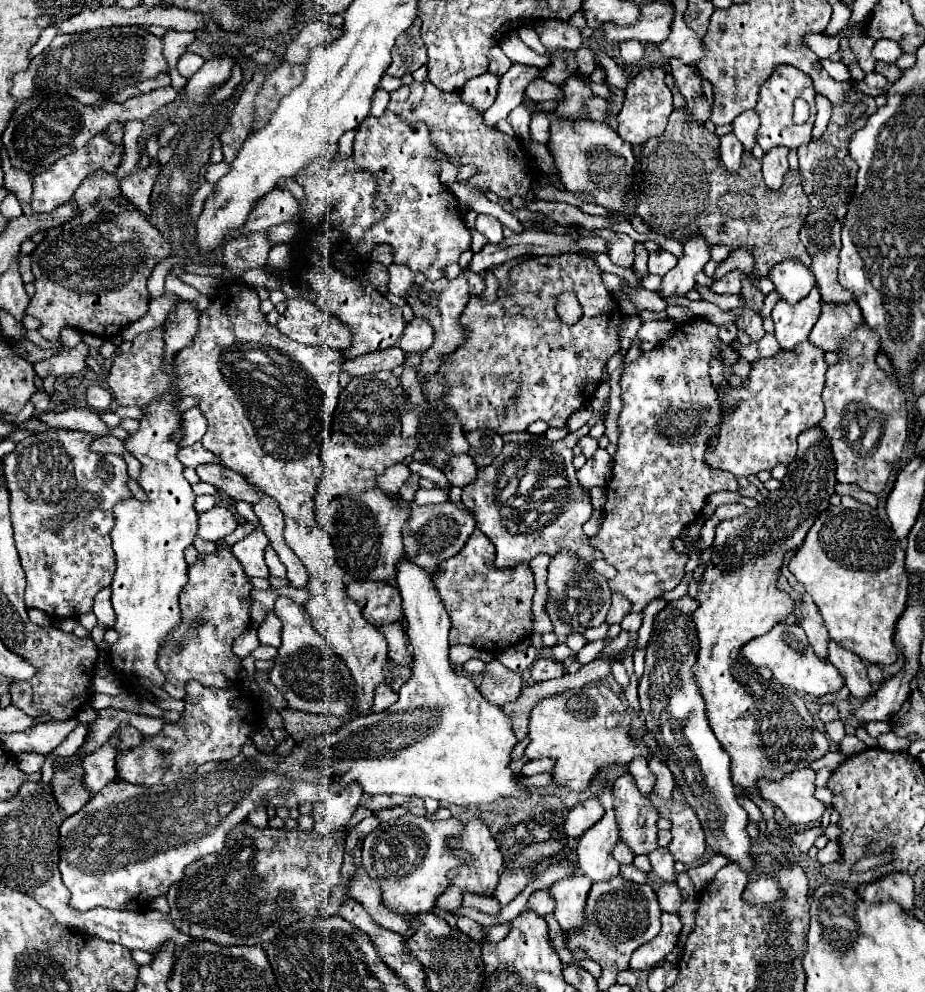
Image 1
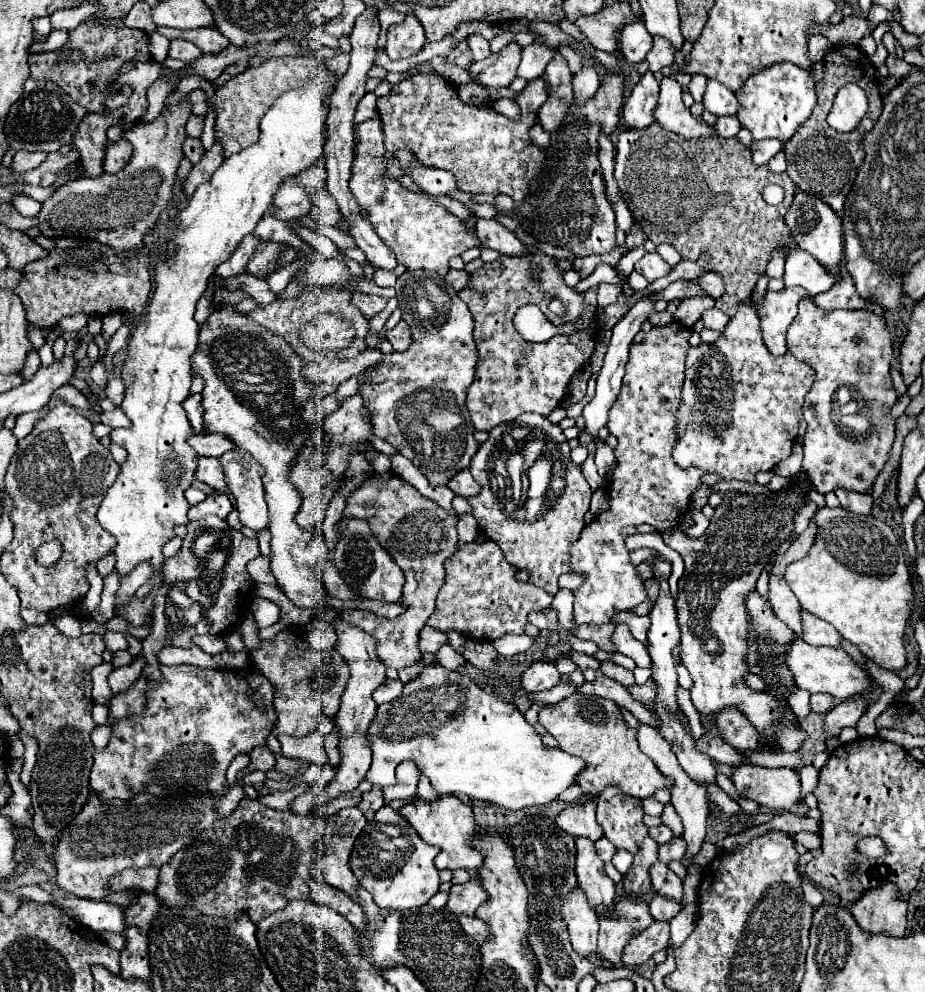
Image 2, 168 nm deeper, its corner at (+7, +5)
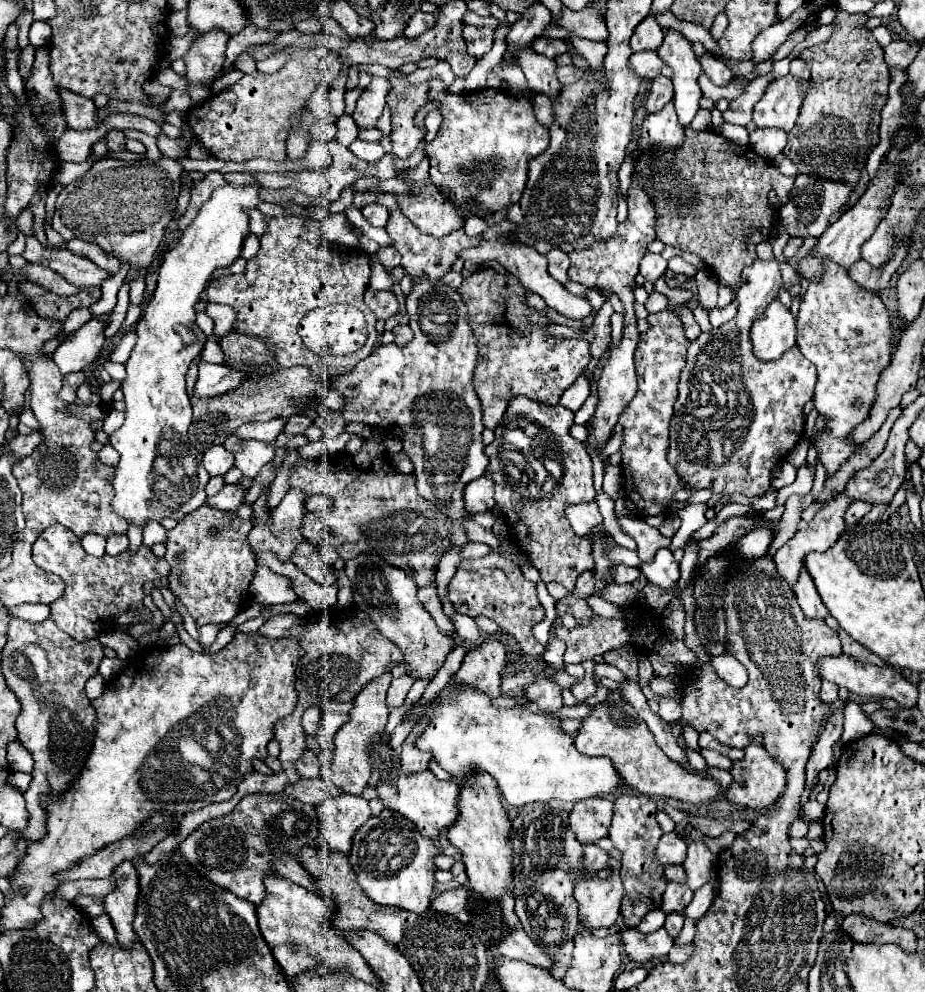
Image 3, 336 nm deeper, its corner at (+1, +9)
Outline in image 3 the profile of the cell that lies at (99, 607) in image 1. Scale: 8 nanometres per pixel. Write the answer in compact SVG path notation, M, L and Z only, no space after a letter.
M115 535L107 539L107 555L119 555L129 547L129 537L127 535Z

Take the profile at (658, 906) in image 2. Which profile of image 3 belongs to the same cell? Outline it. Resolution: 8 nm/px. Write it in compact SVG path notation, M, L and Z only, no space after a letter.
M669 913L667 915L667 919L665 919L665 931L675 939L677 935L679 935L679 931L681 931L681 927L683 927L683 921L685 921L685 917L681 915L681 913Z

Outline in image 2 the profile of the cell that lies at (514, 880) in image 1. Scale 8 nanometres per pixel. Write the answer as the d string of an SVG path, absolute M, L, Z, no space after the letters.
M471 877L463 885L453 885L449 891L447 909L453 915L475 915L475 909L487 899L485 889L481 889L479 879Z

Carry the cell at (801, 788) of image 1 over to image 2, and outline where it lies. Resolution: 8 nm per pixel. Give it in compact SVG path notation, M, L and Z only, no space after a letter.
M751 763L733 767L733 785L741 797L753 799L765 809L785 811L801 801L801 785L795 769L767 769Z

